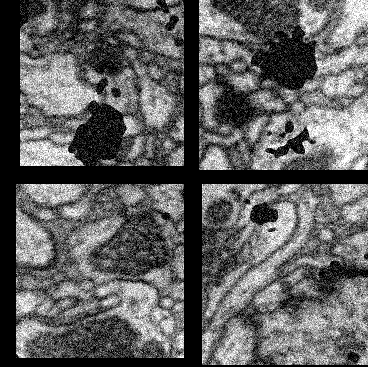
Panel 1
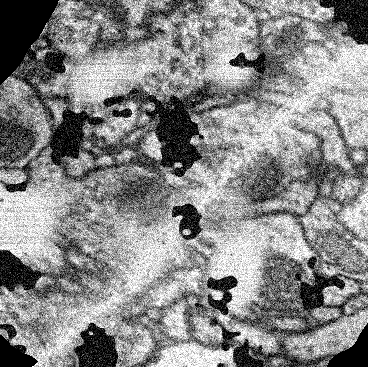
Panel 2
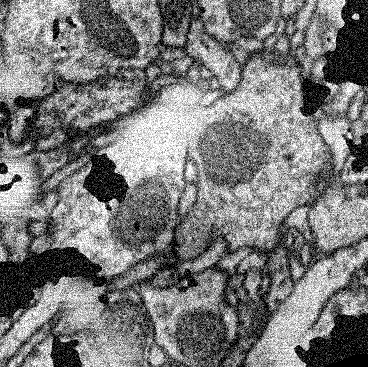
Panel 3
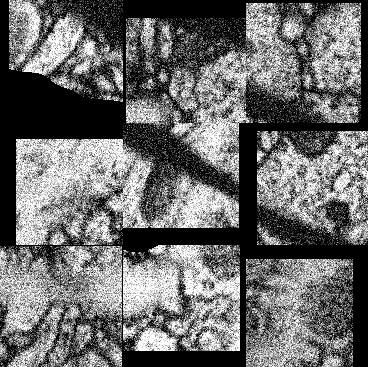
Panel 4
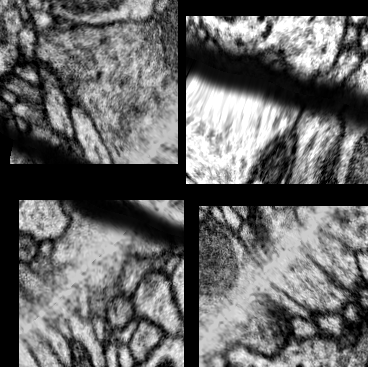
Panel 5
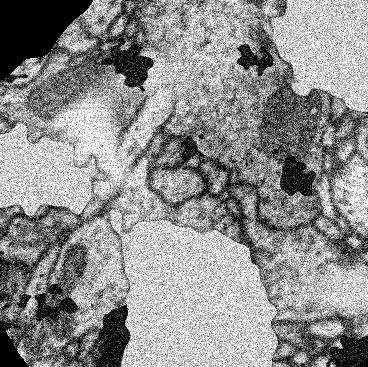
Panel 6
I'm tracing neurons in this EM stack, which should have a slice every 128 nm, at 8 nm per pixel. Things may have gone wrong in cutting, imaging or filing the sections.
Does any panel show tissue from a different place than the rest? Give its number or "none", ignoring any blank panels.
1

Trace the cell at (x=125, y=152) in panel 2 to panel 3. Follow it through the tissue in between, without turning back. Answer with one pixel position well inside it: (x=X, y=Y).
(x=209, y=98)

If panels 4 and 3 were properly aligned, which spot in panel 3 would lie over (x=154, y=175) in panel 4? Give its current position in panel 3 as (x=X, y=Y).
(x=135, y=200)

